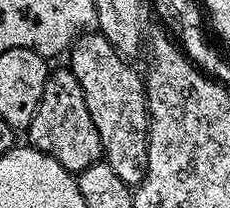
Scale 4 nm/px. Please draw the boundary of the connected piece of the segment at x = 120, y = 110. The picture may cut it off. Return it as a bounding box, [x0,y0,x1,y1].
[67,31,149,187]

